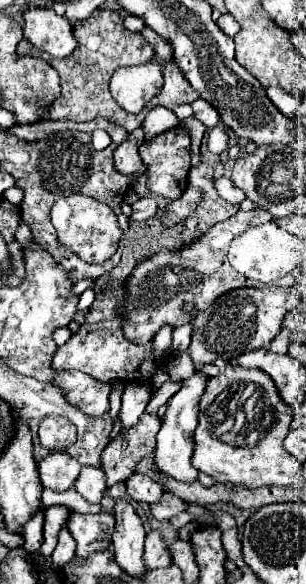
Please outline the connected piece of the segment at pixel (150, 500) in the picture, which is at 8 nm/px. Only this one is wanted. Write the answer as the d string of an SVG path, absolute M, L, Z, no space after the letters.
M132 474L126 480L128 486L128 494L136 500L136 502L146 502L146 504L154 504L160 500L162 496L162 488L160 484L156 484L150 476L146 474Z

